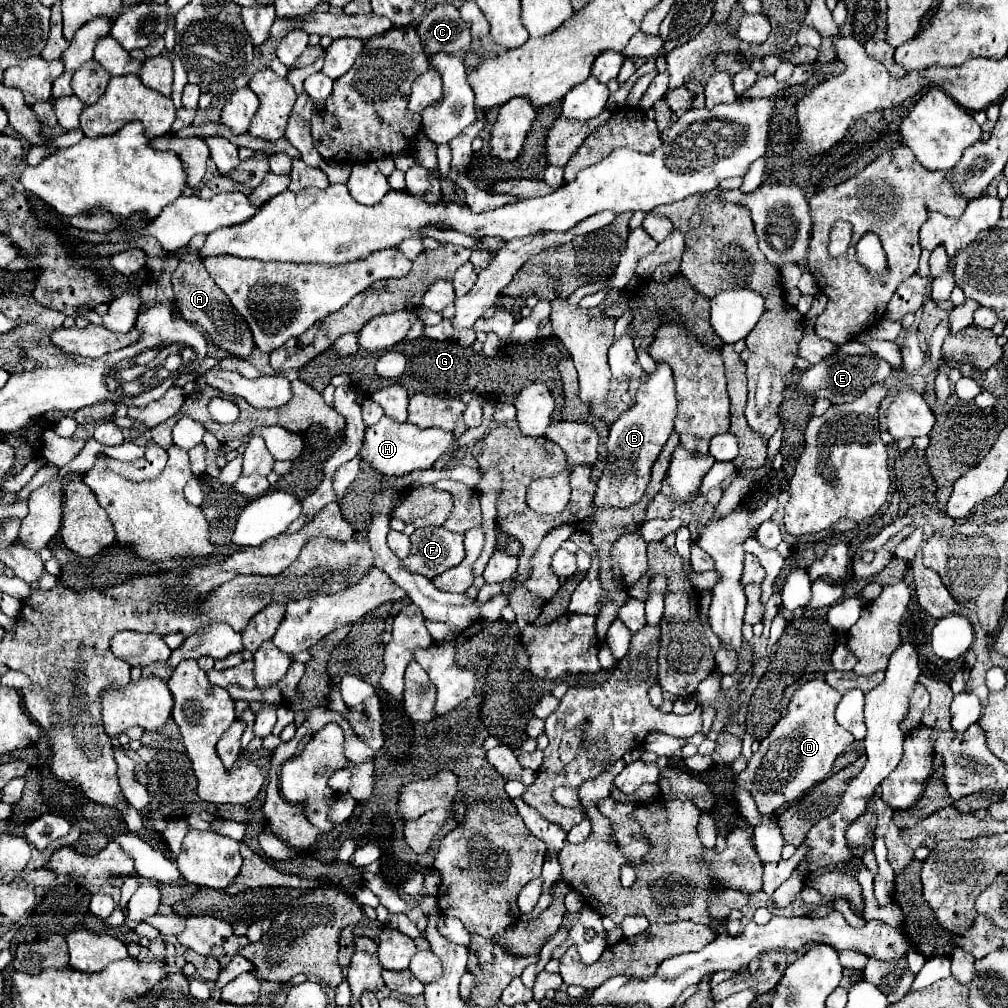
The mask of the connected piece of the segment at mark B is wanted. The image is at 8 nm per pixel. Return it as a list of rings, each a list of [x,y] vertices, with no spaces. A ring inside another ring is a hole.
[[[658,363],[656,371],[648,375],[638,393],[632,409],[622,413],[610,427],[608,435],[608,463],[598,479],[598,489],[594,493],[594,513],[604,507],[630,507],[642,499],[646,485],[650,481],[650,469],[658,459],[662,447],[674,431],[676,417],[676,393],[672,369],[666,363]]]

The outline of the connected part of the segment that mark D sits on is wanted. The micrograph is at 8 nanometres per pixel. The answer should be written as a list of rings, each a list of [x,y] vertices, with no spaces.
[[[824,679],[806,681],[798,687],[788,703],[788,711],[772,727],[772,733],[760,741],[760,749],[750,757],[748,767],[736,777],[736,785],[746,789],[762,815],[774,813],[778,807],[792,803],[802,793],[824,781],[840,753],[854,741],[852,733],[834,719],[840,693]]]

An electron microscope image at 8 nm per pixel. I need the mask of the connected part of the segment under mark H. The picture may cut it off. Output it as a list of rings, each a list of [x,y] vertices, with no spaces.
[[[382,417],[376,425],[366,431],[366,449],[362,459],[368,461],[378,473],[384,475],[406,475],[416,469],[428,469],[434,461],[450,451],[456,443],[456,435],[442,429],[418,429],[412,423],[396,423],[390,417]]]

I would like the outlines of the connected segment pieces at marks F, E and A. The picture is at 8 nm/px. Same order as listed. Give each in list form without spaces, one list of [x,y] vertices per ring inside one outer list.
[[[444,527],[416,529],[412,539],[412,551],[402,565],[412,573],[422,573],[428,579],[442,575],[456,567],[464,559],[462,535],[444,531]]]
[[[848,341],[832,357],[806,369],[800,377],[798,391],[804,395],[810,395],[814,399],[826,397],[826,399],[830,399],[830,403],[836,405],[836,403],[854,401],[856,397],[860,397],[860,393],[864,393],[864,389],[868,389],[874,383],[886,381],[890,375],[892,375],[892,367],[884,359],[874,355],[866,345],[862,345],[858,341]]]
[[[180,261],[178,269],[172,273],[172,289],[174,289],[176,305],[178,305],[178,311],[182,313],[182,317],[186,321],[198,323],[220,349],[230,351],[234,357],[248,357],[252,353],[254,341],[252,341],[252,333],[250,333],[246,321],[230,305],[224,291],[212,281],[212,277],[204,269],[202,261],[192,261],[192,263]]]

